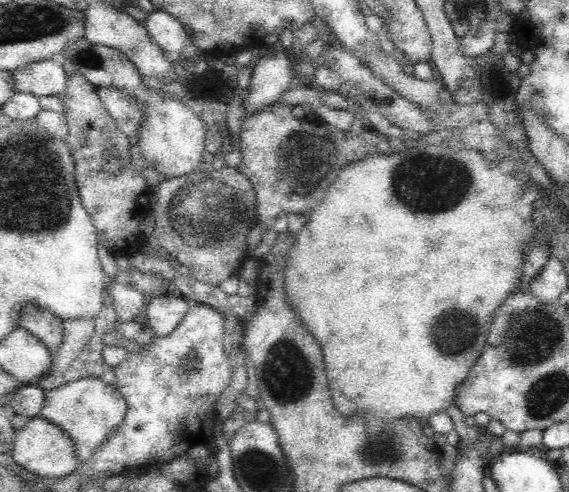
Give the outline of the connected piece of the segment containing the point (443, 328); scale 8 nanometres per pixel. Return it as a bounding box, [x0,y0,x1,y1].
[284,143,545,421]

